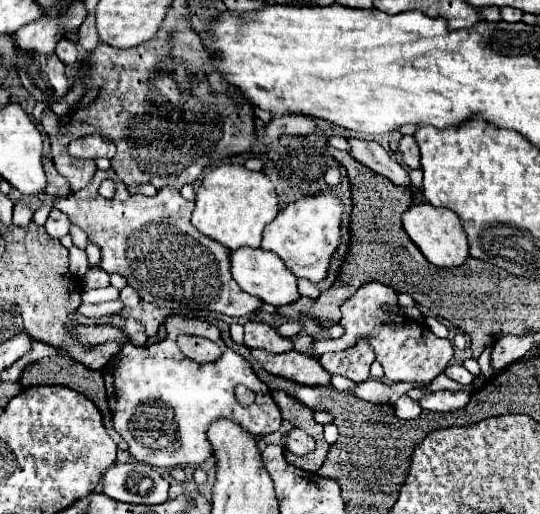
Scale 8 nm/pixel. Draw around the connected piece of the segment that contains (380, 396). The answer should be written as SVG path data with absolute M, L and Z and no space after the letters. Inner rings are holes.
M369 379L365 383L357 383L355 389L353 389L353 395L361 397L361 399L367 399L367 401L373 401L373 403L391 403L393 405L411 387L415 387L415 385L411 385L411 383L389 383L389 385L385 385L381 381L377 381L377 379Z

